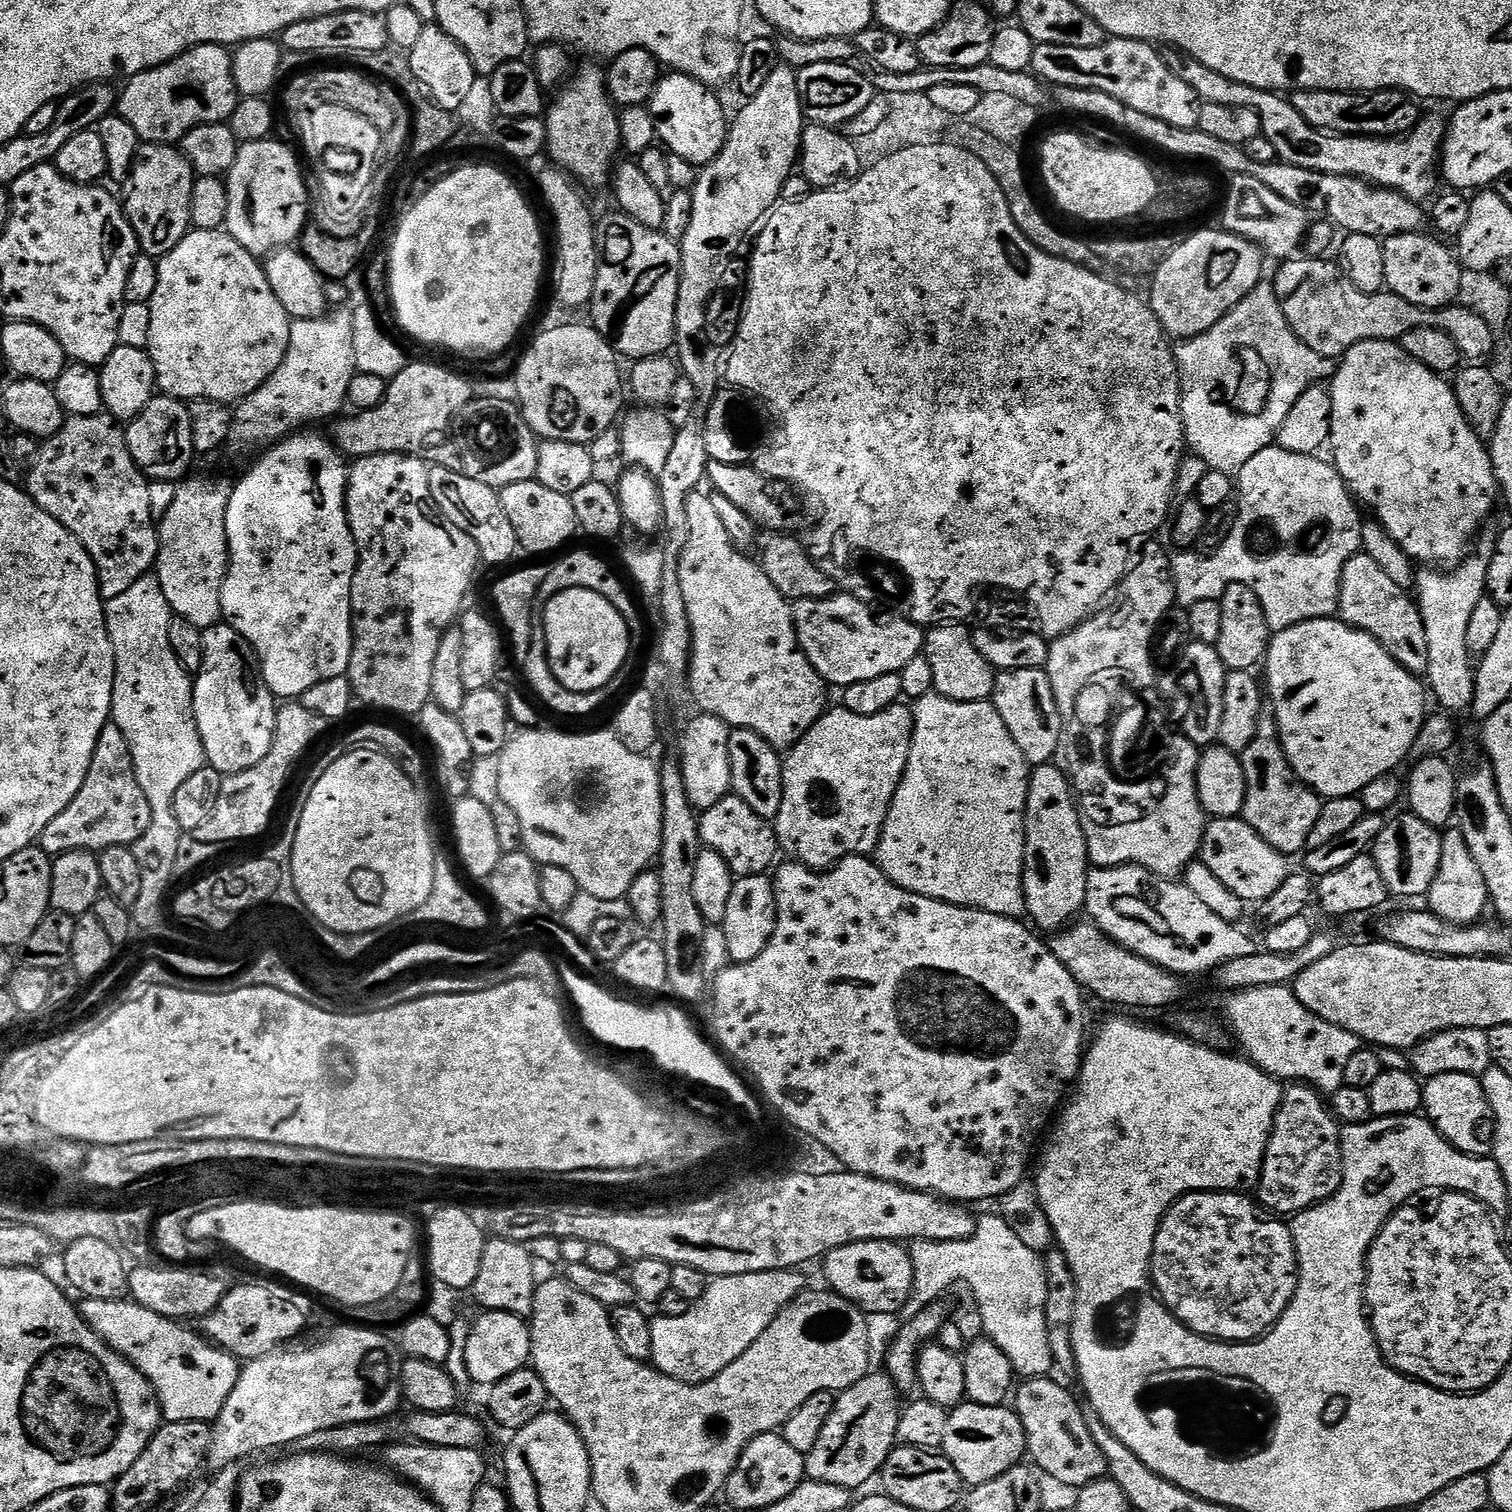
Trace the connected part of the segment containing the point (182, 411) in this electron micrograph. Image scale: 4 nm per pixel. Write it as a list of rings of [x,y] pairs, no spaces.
[[[163,394],[153,395],[142,414],[138,414],[127,425],[124,437],[134,462],[149,481],[179,481],[189,475],[188,467],[197,453],[194,450],[194,434],[190,434],[190,414],[185,401]]]

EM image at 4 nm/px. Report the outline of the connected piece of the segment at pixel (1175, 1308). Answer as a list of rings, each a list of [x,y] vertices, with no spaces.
[[[1189,1192],[1187,1196],[1180,1197],[1171,1208],[1168,1209],[1168,1212],[1164,1215],[1164,1221],[1160,1223],[1160,1229],[1158,1234],[1154,1238],[1154,1246],[1152,1247],[1152,1259],[1151,1259],[1151,1281],[1154,1285],[1155,1291],[1158,1293],[1160,1300],[1163,1301],[1163,1304],[1168,1307],[1172,1312],[1180,1312],[1180,1316],[1184,1316],[1185,1320],[1188,1320],[1187,1324],[1196,1324],[1196,1328],[1200,1328],[1200,1332],[1220,1332],[1220,1336],[1252,1336],[1252,1332],[1261,1333],[1271,1329],[1276,1325],[1280,1320],[1280,1315],[1286,1310],[1288,1303],[1294,1298],[1296,1293],[1296,1277],[1298,1275],[1298,1269],[1296,1266],[1296,1247],[1292,1241],[1292,1230],[1291,1227],[1283,1219],[1280,1218],[1270,1218],[1272,1220],[1263,1220],[1262,1217],[1256,1213],[1257,1205],[1247,1200],[1246,1197],[1240,1196],[1244,1194],[1237,1194],[1236,1192]]]

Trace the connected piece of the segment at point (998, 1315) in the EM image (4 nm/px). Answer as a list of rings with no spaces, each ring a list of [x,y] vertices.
[[[999,1214],[980,1216],[976,1227],[963,1240],[917,1240],[911,1245],[912,1293],[904,1303],[902,1312],[905,1317],[918,1314],[926,1306],[937,1303],[939,1292],[964,1283],[976,1299],[980,1320],[984,1323],[983,1335],[992,1340],[1010,1358],[1013,1373],[1020,1378],[1048,1376],[1054,1365],[1050,1354],[1050,1338],[1046,1338],[1046,1274],[1041,1253],[1025,1245],[1011,1230]]]

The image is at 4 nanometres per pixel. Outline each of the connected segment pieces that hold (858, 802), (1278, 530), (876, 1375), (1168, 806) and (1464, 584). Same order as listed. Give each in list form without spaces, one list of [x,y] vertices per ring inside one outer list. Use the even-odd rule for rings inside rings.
[[[904,702],[878,714],[854,714],[843,706],[825,711],[783,757],[782,806],[774,821],[779,847],[785,848],[793,861],[817,870],[827,870],[847,856],[875,853],[890,802],[906,770],[913,731],[914,712]]]
[[[1273,446],[1254,454],[1250,462],[1238,469],[1234,488],[1238,493],[1238,500],[1240,496],[1240,509],[1235,509],[1232,528],[1222,546],[1211,555],[1172,556],[1172,576],[1178,582],[1179,607],[1187,610],[1194,606],[1194,602],[1215,597],[1221,586],[1233,582],[1250,586],[1250,590],[1258,594],[1258,602],[1262,602],[1266,622],[1273,633],[1307,620],[1331,617],[1339,609],[1342,570],[1346,562],[1361,551],[1360,531],[1364,520],[1344,479],[1327,459],[1320,459],[1319,455],[1294,454],[1290,450]]]
[[[872,1370],[863,1376],[854,1386],[835,1397],[830,1418],[826,1418],[826,1426],[822,1426],[822,1434],[818,1434],[818,1442],[814,1442],[814,1450],[810,1450],[804,1458],[804,1471],[807,1479],[818,1482],[830,1482],[834,1486],[842,1486],[849,1490],[857,1490],[863,1484],[877,1479],[880,1467],[886,1462],[893,1448],[897,1447],[896,1431],[900,1421],[901,1409],[896,1408],[898,1393],[894,1382],[883,1371]]]
[[[1177,779],[1176,792],[1172,796],[1162,798],[1164,808],[1152,820],[1144,820],[1144,824],[1128,825],[1128,828],[1113,828],[1109,830],[1096,828],[1087,818],[1082,819],[1082,830],[1088,828],[1086,846],[1089,861],[1098,868],[1113,868],[1119,864],[1137,864],[1160,876],[1176,878],[1200,854],[1200,843],[1206,827],[1206,813],[1200,805],[1198,794],[1192,796],[1184,783]]]
[[[1486,532],[1479,537],[1480,545],[1479,540],[1475,545],[1476,553],[1474,548],[1471,555],[1451,570],[1420,570],[1416,573],[1414,599],[1420,607],[1422,622],[1426,626],[1426,642],[1430,646],[1426,684],[1431,699],[1433,696],[1444,707],[1441,709],[1452,714],[1463,708],[1465,711],[1472,705],[1476,677],[1474,660],[1466,646],[1466,626],[1470,623],[1470,613],[1474,611],[1474,606],[1478,606],[1488,587],[1488,563],[1496,545],[1497,533]]]

